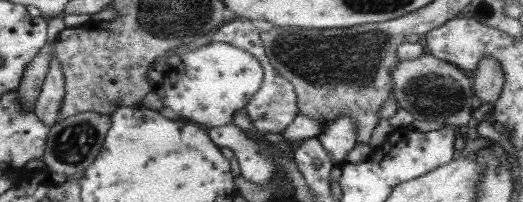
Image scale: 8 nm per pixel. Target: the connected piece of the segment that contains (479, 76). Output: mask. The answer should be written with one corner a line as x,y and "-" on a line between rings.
483,56
473,73
473,91
482,103
495,102
505,83
501,64
491,56

